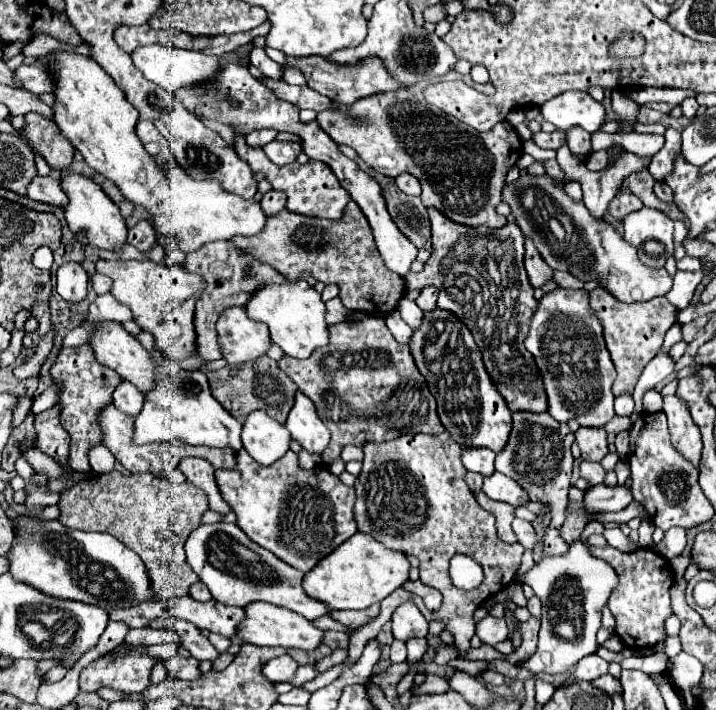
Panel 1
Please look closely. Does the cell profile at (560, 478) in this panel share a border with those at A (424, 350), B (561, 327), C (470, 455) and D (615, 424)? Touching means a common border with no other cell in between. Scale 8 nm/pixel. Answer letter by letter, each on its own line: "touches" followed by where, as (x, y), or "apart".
A: touches (508, 434)
B: touches (555, 418)
C: touches (494, 461)
D: apart

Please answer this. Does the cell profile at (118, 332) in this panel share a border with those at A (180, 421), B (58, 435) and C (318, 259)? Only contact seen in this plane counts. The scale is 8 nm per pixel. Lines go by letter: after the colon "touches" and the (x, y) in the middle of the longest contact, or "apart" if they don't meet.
A: touches (152, 387)
B: apart
C: apart

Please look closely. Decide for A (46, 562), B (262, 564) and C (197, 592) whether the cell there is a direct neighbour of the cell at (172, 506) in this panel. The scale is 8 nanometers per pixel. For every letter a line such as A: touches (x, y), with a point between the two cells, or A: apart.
A: touches (121, 543)
B: touches (185, 553)
C: touches (192, 584)

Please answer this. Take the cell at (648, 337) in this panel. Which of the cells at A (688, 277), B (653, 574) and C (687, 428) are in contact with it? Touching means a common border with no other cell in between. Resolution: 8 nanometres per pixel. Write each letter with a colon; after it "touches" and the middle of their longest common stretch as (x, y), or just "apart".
A: touches (671, 302)
B: apart
C: apart

